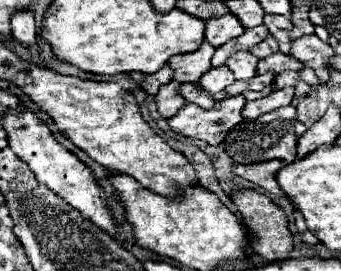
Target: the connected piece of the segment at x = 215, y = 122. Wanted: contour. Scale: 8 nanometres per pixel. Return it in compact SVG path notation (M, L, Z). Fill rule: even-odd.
M231 96L219 100L211 110L197 108L195 104L185 104L173 118L169 118L171 130L203 140L207 144L221 144L229 128L243 122L241 110L245 106L245 96Z

